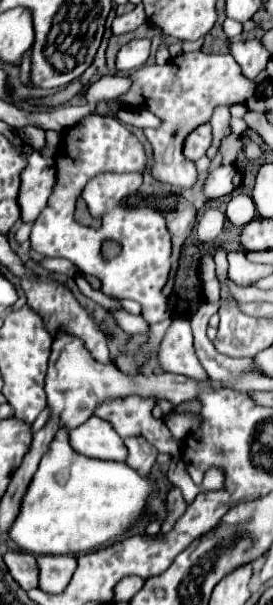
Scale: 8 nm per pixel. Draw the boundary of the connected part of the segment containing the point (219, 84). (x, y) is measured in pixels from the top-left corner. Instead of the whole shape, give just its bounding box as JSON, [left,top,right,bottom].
[113,51,255,189]

